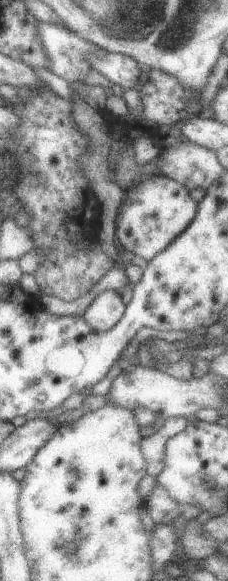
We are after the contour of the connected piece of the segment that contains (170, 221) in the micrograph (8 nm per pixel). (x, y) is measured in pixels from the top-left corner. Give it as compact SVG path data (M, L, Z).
M162 174L152 175L124 195L115 219L115 234L128 251L149 261L176 240L195 219L196 211L197 202L181 182Z

